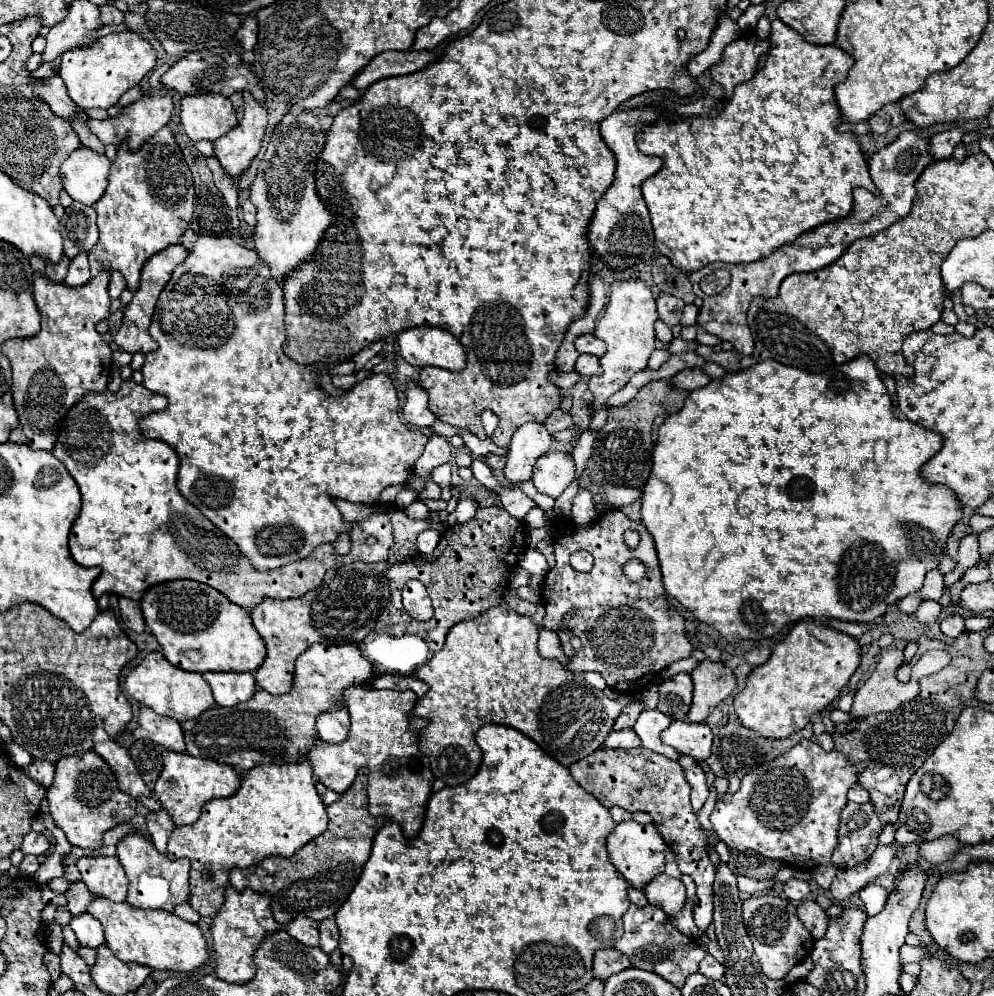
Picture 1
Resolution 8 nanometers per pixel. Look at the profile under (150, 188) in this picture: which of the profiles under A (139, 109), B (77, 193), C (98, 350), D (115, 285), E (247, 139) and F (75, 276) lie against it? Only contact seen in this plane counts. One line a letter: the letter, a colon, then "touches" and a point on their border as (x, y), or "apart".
A: touches (142, 144)
B: touches (106, 186)
C: touches (99, 273)
D: touches (122, 275)
E: apart
F: touches (88, 264)

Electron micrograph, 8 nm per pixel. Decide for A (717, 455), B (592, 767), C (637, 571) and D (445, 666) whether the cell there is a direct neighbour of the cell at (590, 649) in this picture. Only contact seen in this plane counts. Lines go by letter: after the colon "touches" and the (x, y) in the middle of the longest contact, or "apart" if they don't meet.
A: touches (657, 558)
B: apart
C: touches (627, 576)
D: touches (574, 671)

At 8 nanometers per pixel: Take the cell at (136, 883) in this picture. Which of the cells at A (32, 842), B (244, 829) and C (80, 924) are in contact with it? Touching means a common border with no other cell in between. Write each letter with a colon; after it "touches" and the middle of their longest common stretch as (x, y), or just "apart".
A: apart
B: touches (188, 872)
C: apart

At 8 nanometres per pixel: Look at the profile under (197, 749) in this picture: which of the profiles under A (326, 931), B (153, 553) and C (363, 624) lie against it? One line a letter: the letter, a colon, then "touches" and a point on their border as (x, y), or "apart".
A: apart
B: apart
C: touches (295, 661)

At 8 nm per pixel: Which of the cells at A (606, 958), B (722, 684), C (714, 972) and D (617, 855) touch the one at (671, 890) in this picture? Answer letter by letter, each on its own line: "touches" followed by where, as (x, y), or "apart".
A: apart
B: apart
C: apart
D: touches (652, 880)

